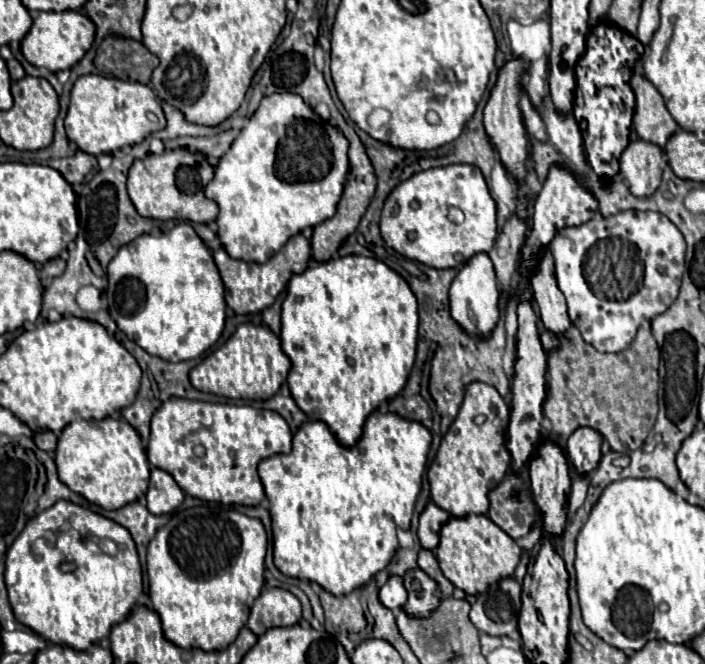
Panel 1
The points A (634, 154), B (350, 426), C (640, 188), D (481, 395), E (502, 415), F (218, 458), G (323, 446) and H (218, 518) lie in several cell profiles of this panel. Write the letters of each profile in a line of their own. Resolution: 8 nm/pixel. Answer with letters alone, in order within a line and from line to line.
A C
B
D E
F
G
H

